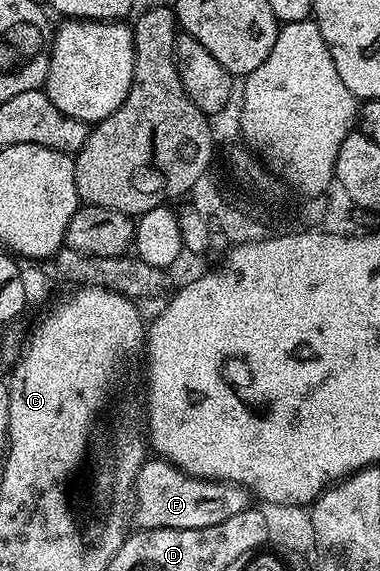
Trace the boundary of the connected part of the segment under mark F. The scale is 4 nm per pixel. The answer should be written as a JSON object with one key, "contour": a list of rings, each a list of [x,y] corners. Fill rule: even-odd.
{"contour":[[[151,457],[138,474],[133,521],[138,530],[160,528],[212,528],[212,524],[224,524],[231,516],[251,509],[251,491],[235,482],[217,482],[215,478],[197,478],[185,474],[165,457]]]}

